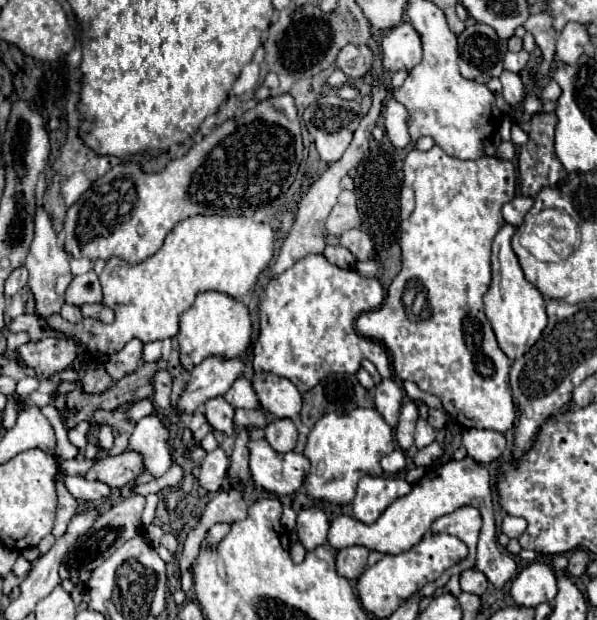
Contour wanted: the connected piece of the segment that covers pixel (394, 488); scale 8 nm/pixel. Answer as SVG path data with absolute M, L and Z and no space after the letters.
M362 477L352 501L354 517L366 525L374 523L386 507L412 491L412 485L402 477Z

